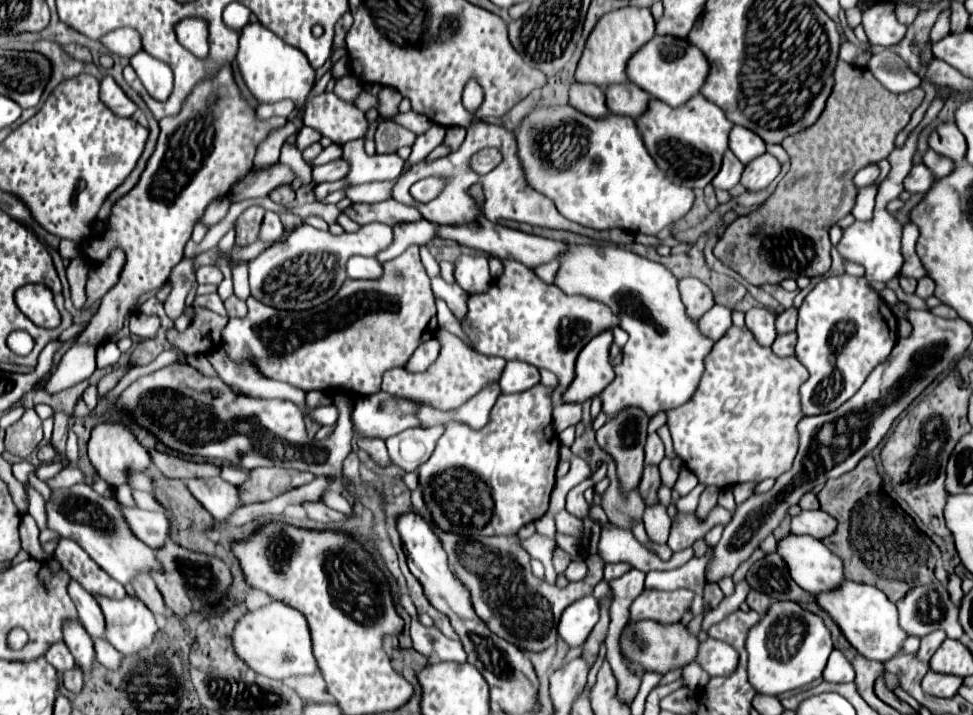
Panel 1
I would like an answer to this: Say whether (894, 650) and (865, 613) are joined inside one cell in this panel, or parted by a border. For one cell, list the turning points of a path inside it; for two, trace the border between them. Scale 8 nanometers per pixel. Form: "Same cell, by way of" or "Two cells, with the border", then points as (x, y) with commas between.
Same cell, by way of (884, 629)

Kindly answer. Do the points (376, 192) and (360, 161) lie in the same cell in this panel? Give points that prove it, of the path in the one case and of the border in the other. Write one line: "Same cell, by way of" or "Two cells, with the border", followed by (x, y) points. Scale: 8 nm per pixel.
Two cells, with the border (347, 185), (360, 185), (383, 181), (387, 182), (395, 180), (398, 177)

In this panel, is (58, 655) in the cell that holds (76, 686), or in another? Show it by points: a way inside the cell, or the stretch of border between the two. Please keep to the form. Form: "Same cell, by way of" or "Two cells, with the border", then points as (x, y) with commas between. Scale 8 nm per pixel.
Two cells, with the border (60, 676), (63, 676), (67, 671), (73, 670), (77, 665)

